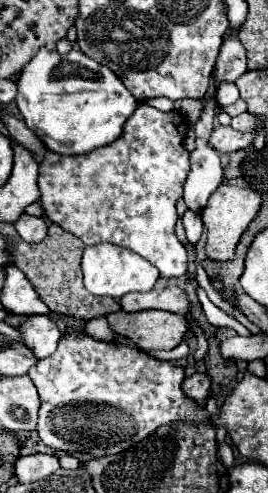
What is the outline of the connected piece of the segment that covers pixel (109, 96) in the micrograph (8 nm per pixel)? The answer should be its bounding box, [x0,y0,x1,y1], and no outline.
[17,49,137,155]

